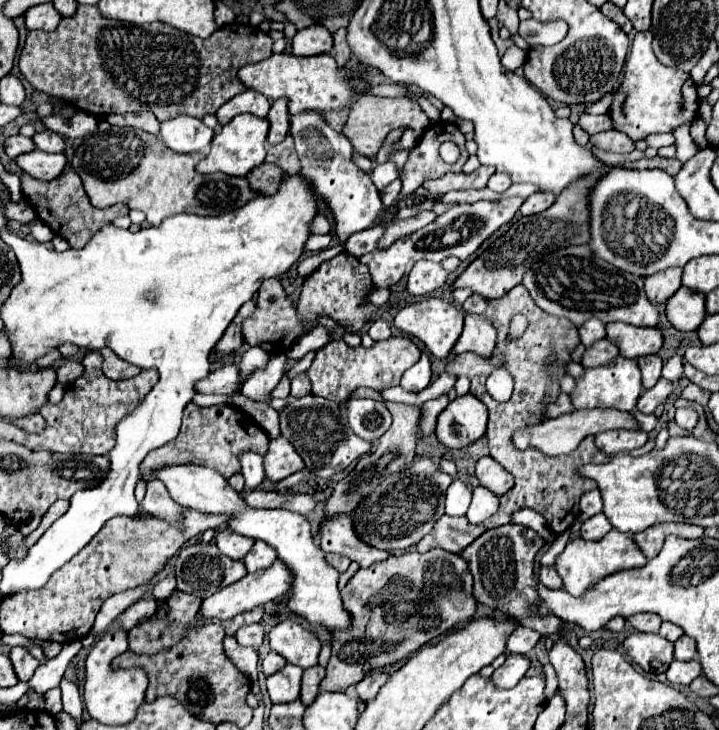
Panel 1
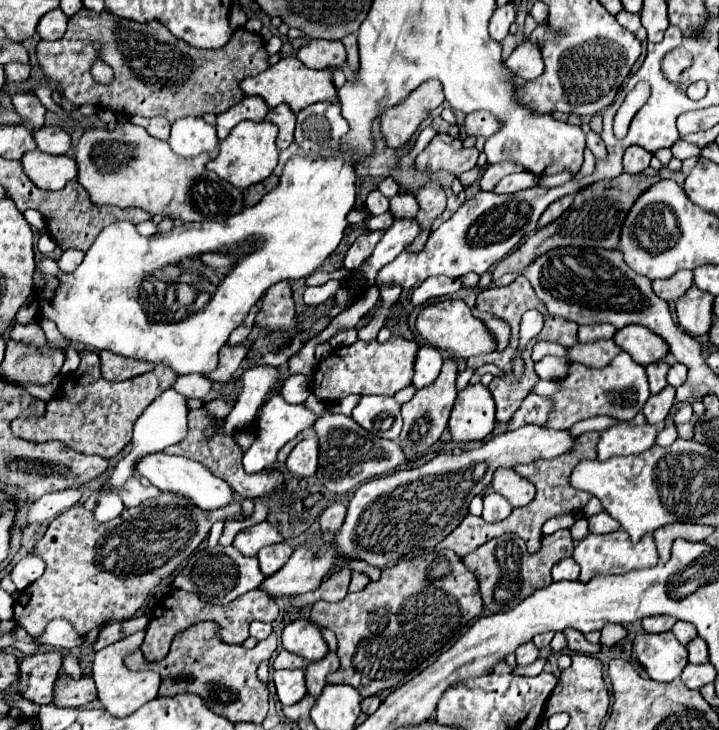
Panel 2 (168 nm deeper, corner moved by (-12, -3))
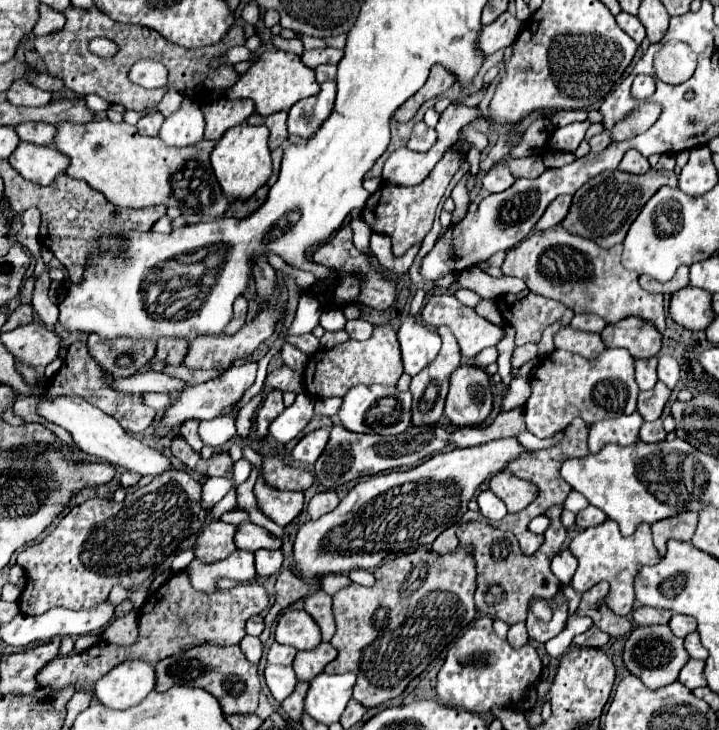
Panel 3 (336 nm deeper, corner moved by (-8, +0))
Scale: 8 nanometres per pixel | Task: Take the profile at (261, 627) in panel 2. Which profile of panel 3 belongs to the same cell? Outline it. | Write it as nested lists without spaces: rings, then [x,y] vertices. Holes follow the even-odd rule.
[[[254,615],[246,623],[246,633],[248,635],[260,635],[264,631],[264,619],[260,615]]]

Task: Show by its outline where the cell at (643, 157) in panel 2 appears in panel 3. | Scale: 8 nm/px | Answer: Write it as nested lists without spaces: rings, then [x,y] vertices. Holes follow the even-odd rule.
[[[630,149],[630,151],[626,151],[618,169],[626,171],[626,173],[646,173],[650,169],[650,163],[642,153],[638,153],[636,149]]]

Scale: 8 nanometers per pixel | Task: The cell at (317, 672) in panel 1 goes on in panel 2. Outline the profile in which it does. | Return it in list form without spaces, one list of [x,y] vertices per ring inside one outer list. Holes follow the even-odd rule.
[[[330,652],[326,658],[308,664],[306,668],[306,688],[308,694],[318,698],[318,694],[324,690],[326,686],[326,676],[338,670],[338,656],[334,652]]]

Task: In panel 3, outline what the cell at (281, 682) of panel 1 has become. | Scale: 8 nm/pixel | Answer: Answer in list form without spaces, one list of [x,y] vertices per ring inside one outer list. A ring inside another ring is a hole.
[[[266,665],[266,685],[276,701],[284,701],[296,687],[298,679],[290,665]]]

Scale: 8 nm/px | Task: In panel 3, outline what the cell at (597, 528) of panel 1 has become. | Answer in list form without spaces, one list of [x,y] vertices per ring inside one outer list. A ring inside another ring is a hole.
[[[586,507],[586,509],[582,509],[582,511],[576,515],[576,525],[578,525],[580,529],[594,527],[594,525],[600,525],[600,523],[604,523],[604,521],[606,521],[606,515],[604,515],[600,509],[596,509],[596,507]]]

